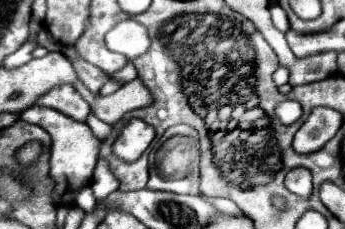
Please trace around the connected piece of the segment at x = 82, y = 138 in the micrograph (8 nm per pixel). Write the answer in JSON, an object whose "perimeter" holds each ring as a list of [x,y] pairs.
{"perimeter":[[[33,106],[27,112],[21,114],[21,118],[25,122],[37,124],[43,130],[47,130],[53,138],[53,146],[51,146],[51,176],[57,184],[55,192],[53,192],[53,200],[57,200],[57,204],[71,204],[77,198],[77,192],[81,192],[81,188],[85,188],[85,184],[91,184],[93,180],[93,168],[99,156],[99,146],[101,140],[93,136],[91,128],[85,122],[77,122],[69,116],[65,116],[59,110],[53,108],[45,108],[45,106]]]}

